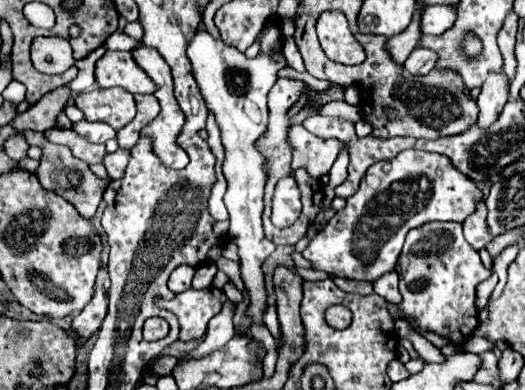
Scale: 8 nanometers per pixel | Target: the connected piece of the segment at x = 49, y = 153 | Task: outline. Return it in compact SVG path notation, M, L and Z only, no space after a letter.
M23 131L23 133L25 133L25 139L27 139L29 145L37 145L43 151L41 163L45 163L45 173L37 173L37 179L41 181L41 185L45 189L49 189L51 193L57 193L59 197L69 201L79 211L81 217L85 217L85 219L93 217L99 203L101 203L101 199L103 199L103 191L105 191L107 183L103 179L95 177L87 163L73 157L69 147L55 145L55 143L47 141L47 137L43 133L37 133L37 131Z

